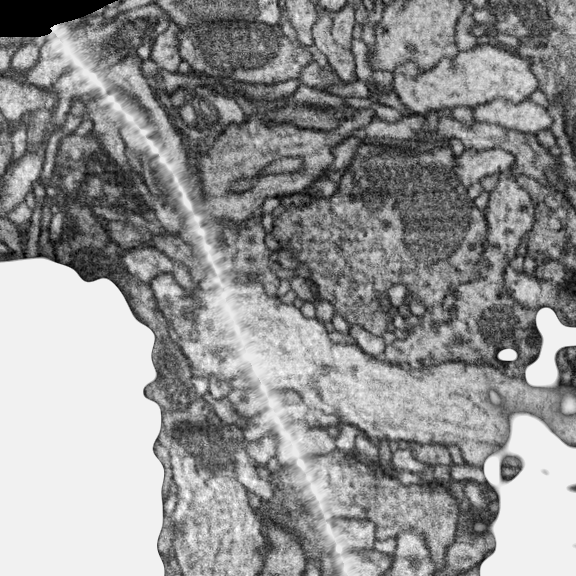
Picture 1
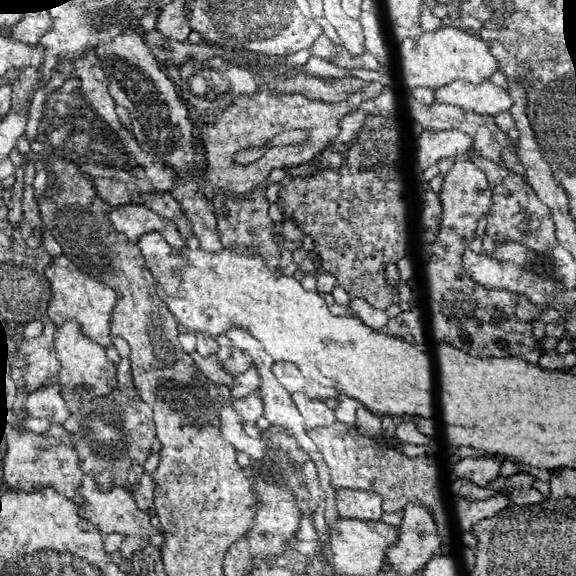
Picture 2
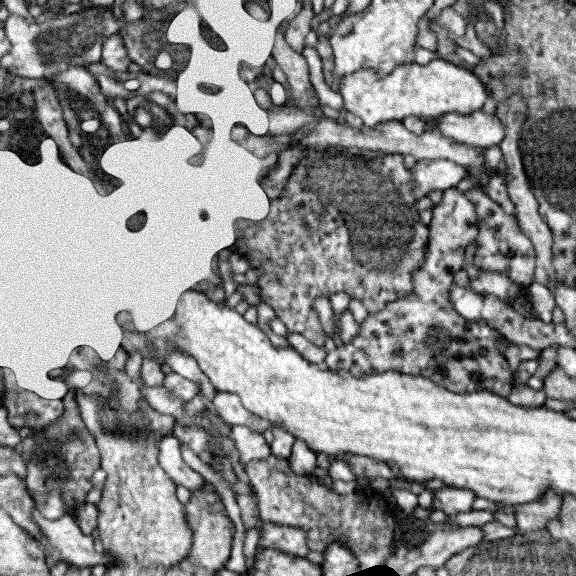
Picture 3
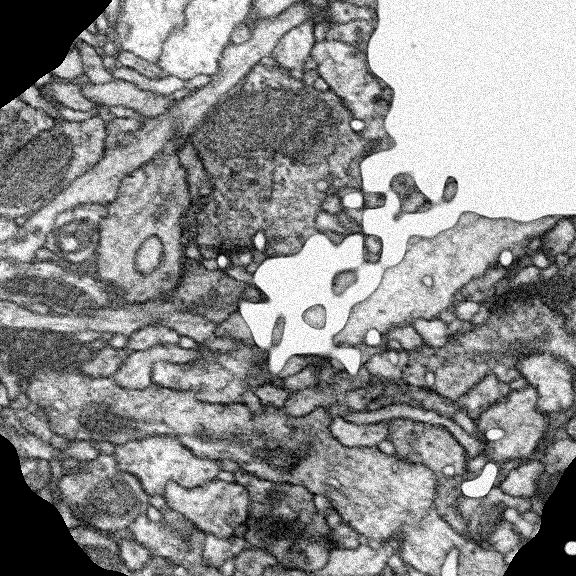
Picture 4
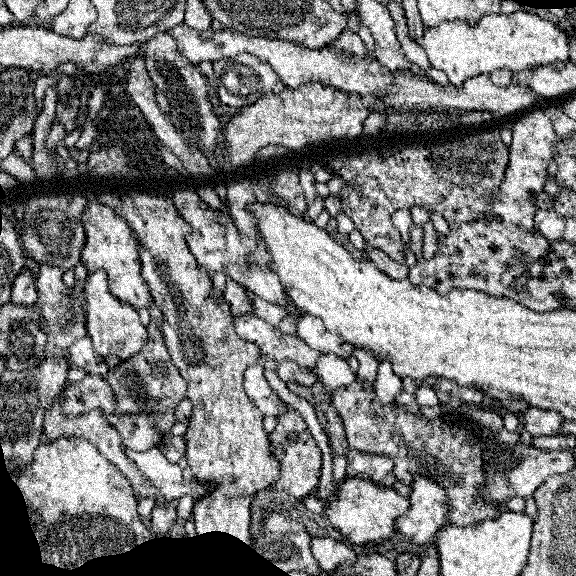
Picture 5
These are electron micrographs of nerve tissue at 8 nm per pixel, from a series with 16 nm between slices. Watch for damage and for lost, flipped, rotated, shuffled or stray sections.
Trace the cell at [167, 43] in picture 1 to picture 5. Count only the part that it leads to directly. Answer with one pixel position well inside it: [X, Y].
[197, 17]

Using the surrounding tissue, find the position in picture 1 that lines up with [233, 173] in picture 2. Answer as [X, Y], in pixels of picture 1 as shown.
[229, 201]

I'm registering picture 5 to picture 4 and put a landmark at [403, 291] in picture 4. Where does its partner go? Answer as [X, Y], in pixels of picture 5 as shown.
[399, 332]

